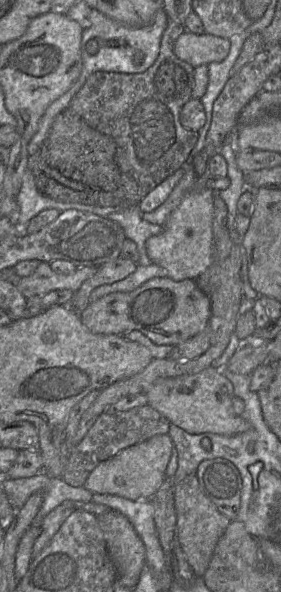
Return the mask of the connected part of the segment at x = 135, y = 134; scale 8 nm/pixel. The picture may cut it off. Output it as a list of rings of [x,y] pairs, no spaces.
[[[169,20],[161,37],[159,55],[150,68],[137,74],[104,71],[92,73],[70,102],[68,109],[115,142],[115,162],[125,206],[138,205],[151,190],[188,162],[198,142],[198,132],[185,128],[180,122],[181,109],[192,98],[195,86],[194,67],[174,53],[174,43],[185,31],[184,25]]]

